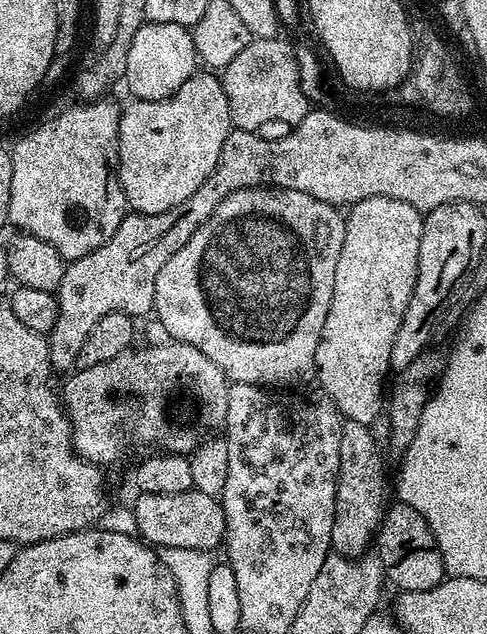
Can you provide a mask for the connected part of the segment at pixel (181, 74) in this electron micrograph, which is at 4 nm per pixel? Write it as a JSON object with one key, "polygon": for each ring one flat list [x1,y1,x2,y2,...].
{"polygon":[[146,21,135,31,135,39,131,39,131,51,127,51,127,67,123,85,133,92,138,101,154,101,167,99,187,79,198,72,199,62,192,32,179,23,155,23]]}

